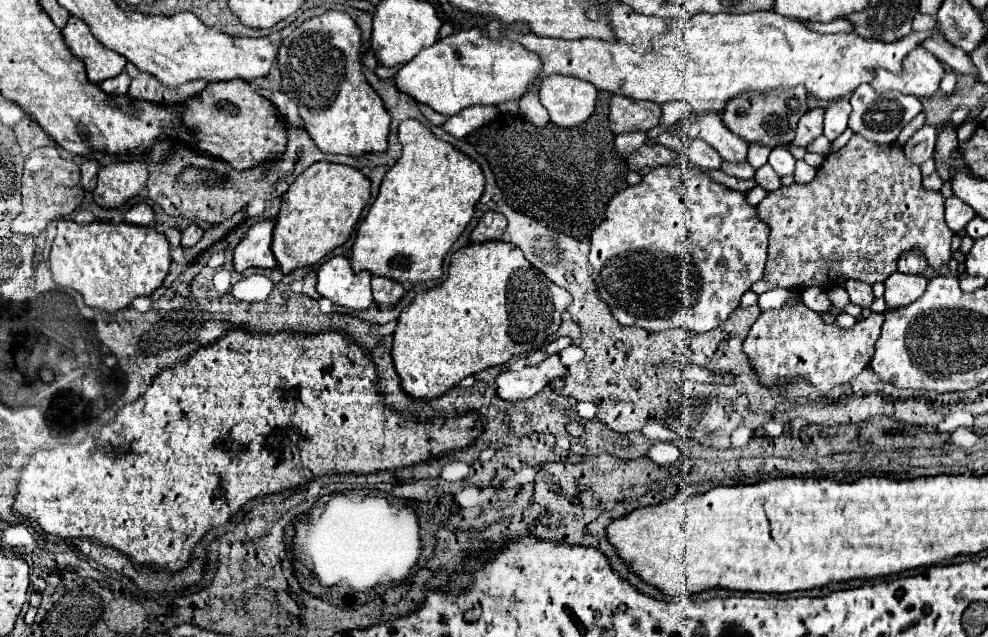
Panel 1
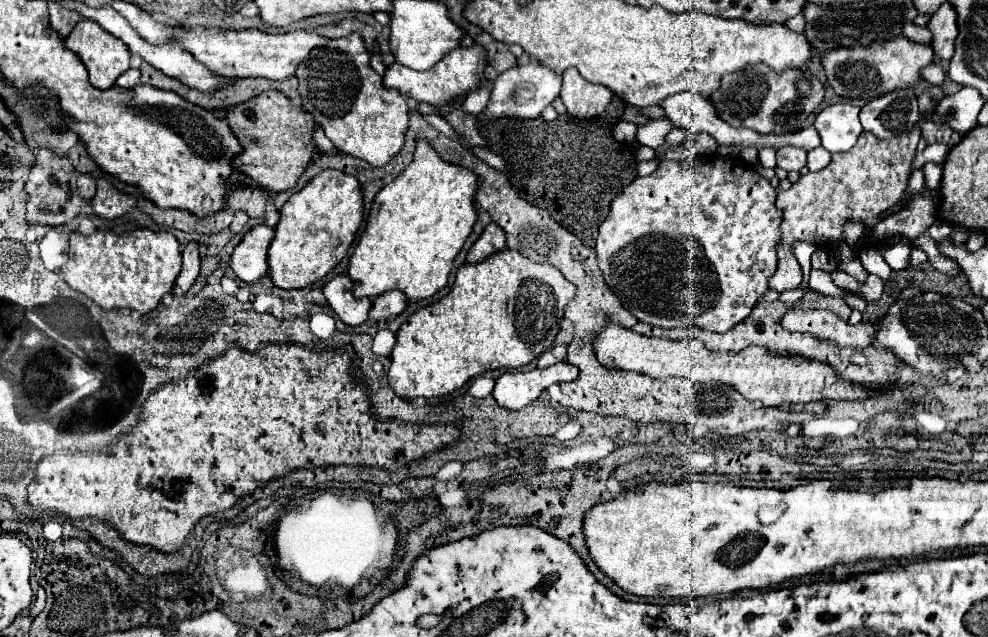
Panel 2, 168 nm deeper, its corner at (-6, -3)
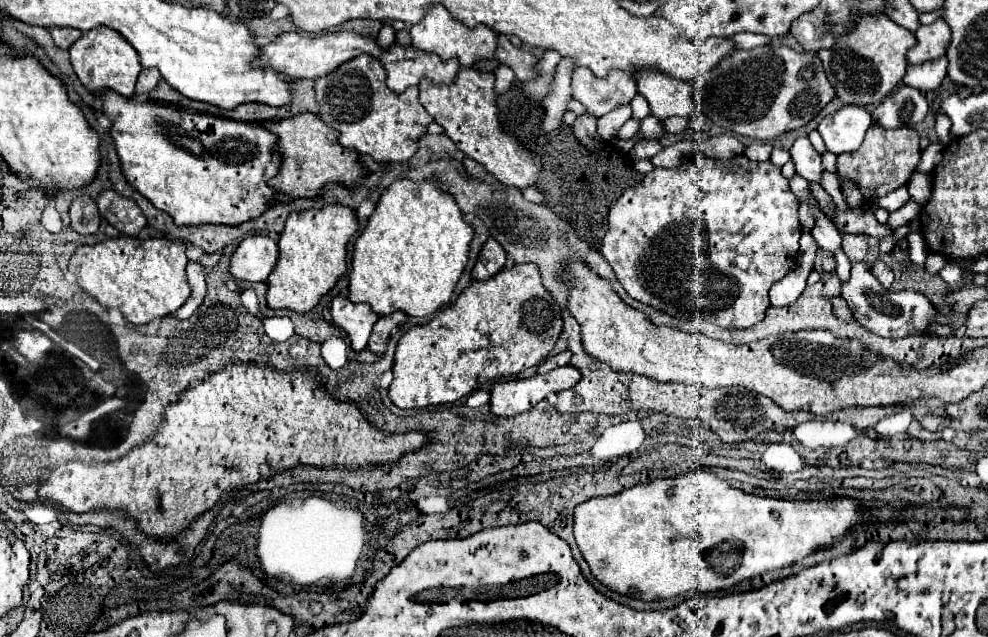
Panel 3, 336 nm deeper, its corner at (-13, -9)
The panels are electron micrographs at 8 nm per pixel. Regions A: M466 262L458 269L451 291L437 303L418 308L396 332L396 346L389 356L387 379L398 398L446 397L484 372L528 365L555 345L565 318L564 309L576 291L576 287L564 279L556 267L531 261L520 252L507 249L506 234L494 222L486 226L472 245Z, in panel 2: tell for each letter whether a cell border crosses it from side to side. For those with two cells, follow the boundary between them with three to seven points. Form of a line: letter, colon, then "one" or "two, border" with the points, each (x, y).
A: two, border (506, 248), (494, 252), (479, 262), (467, 263)

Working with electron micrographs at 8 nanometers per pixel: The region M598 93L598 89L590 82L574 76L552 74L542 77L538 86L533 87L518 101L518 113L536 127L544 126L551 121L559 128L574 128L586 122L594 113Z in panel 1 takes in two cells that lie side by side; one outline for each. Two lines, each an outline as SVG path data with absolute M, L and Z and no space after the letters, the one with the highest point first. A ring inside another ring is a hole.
M552 74L542 77L538 87L540 103L546 108L549 121L559 128L580 126L594 113L599 91L590 82Z
M535 86L533 89L524 95L519 103L518 113L522 115L533 126L544 126L549 121L549 114L546 108L542 106L539 99L539 87Z

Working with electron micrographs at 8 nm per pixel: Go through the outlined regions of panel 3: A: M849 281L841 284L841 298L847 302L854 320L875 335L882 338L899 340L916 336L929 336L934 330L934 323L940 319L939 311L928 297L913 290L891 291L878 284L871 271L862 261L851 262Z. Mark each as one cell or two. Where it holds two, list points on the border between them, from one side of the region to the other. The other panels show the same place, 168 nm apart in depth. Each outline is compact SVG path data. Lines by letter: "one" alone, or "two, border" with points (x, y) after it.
A: one

